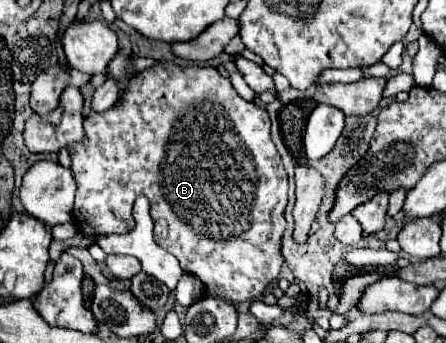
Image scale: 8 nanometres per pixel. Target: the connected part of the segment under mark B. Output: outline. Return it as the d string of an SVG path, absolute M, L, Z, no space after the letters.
M160 62L154 64L152 68L146 68L144 72L136 74L118 108L110 108L102 114L98 112L90 112L90 116L84 120L84 138L80 142L74 142L68 146L70 158L72 158L72 174L76 180L76 204L74 204L74 214L76 214L76 224L78 220L82 222L82 226L86 226L92 234L96 236L106 236L106 234L126 234L130 232L130 228L134 228L134 218L132 218L132 204L136 200L136 196L144 194L150 200L150 216L154 220L154 242L164 248L170 250L182 264L182 270L196 274L202 284L206 284L208 292L220 298L226 298L230 302L244 302L244 300L252 300L262 296L264 288L276 280L276 276L280 274L282 268L282 254L278 252L280 248L280 238L282 232L286 228L286 220L284 220L284 208L286 208L286 192L288 192L288 176L286 170L282 166L282 160L276 152L274 142L270 140L270 118L268 112L252 102L246 102L238 96L238 92L234 90L234 86L230 84L228 78L220 76L216 68L212 66L176 66L174 62Z

